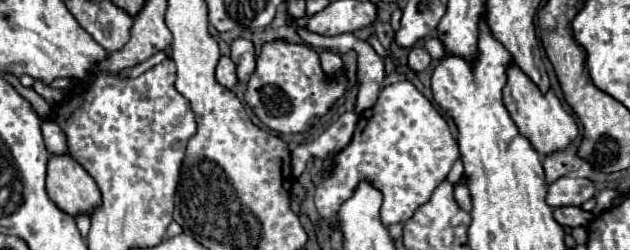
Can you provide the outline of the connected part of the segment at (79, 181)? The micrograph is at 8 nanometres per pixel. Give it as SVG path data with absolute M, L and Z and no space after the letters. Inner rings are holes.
M69 154L49 158L47 194L69 216L93 214L93 208L101 204L95 180Z

